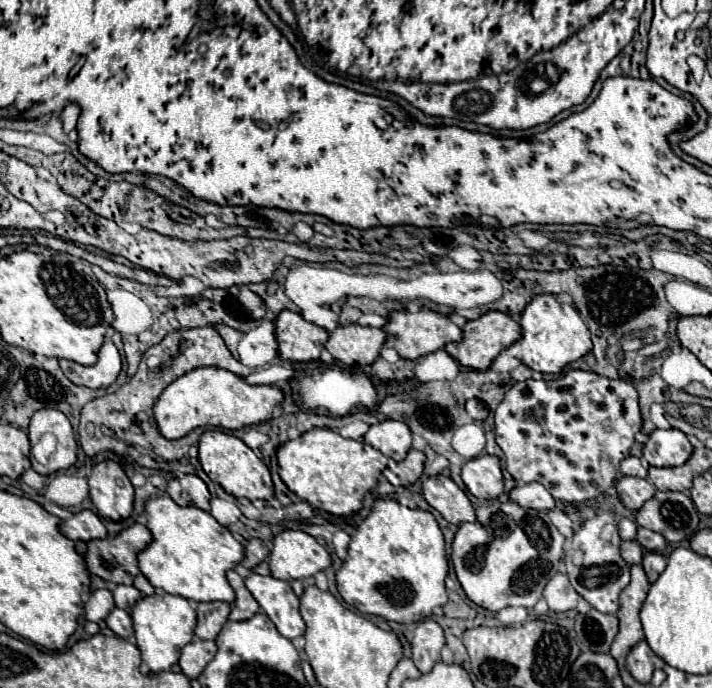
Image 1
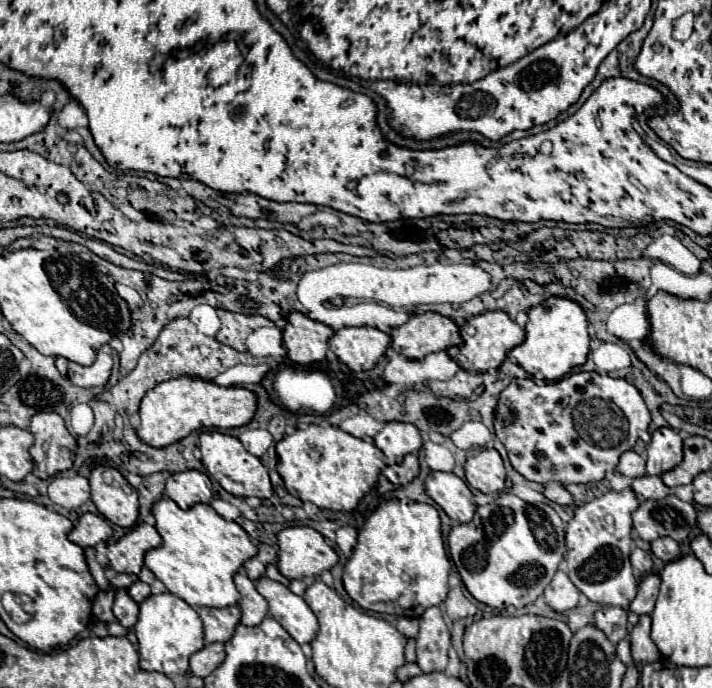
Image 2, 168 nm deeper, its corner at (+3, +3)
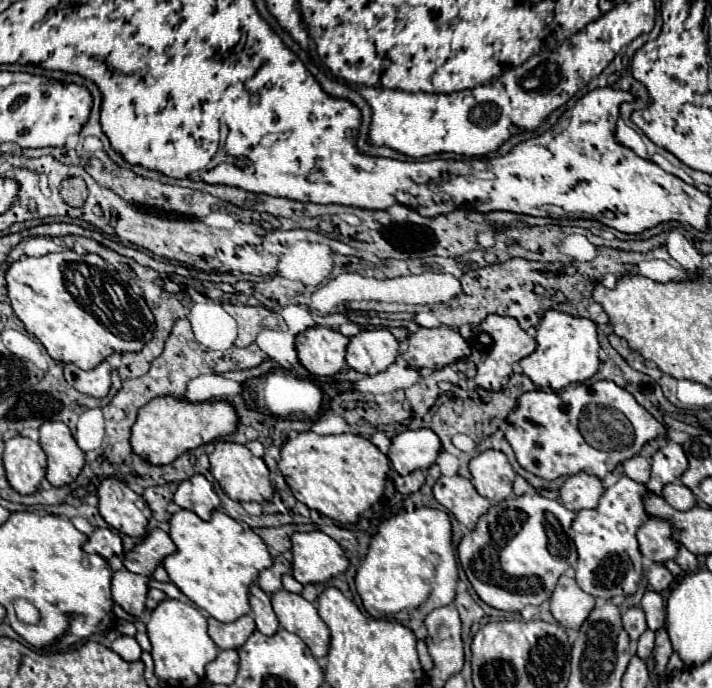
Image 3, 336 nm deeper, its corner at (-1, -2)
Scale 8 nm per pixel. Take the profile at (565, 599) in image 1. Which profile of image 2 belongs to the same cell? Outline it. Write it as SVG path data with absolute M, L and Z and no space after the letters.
M558 570L550 586L544 590L544 600L546 604L556 610L556 612L566 612L578 606L580 600L580 590L570 582L568 574Z

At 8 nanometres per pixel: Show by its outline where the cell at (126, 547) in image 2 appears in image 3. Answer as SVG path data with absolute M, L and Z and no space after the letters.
M162 529L150 531L138 545L134 545L132 551L124 557L124 567L130 573L150 577L154 569L160 565L160 561L176 551L176 545L172 543L170 535Z

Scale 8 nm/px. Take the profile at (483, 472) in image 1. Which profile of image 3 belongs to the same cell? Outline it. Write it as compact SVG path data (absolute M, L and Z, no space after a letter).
M488 449L470 461L472 483L476 491L490 501L504 501L512 495L512 481L516 477L512 465L502 451Z

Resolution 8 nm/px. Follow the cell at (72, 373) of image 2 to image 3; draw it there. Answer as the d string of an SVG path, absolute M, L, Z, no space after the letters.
M102 361L96 369L90 369L90 371L84 371L72 363L66 363L64 365L64 377L66 381L78 389L80 393L86 393L86 395L92 395L92 397L106 397L108 391L110 391L110 373L112 373L112 367Z

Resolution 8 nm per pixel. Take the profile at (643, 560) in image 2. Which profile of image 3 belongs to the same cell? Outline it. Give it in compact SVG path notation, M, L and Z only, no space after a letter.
M652 563L646 571L646 577L648 577L648 583L654 591L664 591L674 583L674 575L660 563Z

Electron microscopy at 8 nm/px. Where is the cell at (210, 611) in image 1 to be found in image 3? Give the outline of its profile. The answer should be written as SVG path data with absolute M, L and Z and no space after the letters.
M244 615L232 623L220 623L214 617L208 617L208 635L220 649L238 649L256 629L254 619Z

